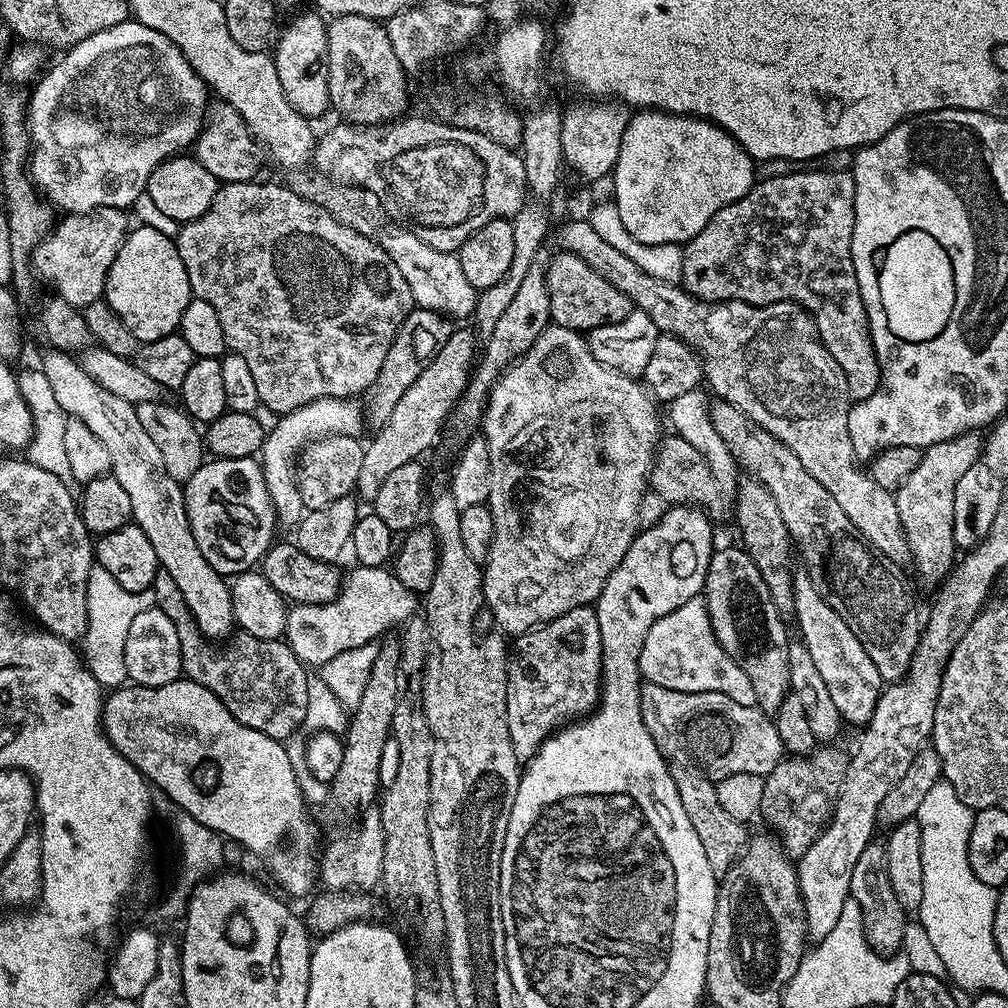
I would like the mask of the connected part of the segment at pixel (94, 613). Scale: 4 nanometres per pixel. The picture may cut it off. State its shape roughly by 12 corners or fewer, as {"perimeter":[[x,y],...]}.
{"perimeter":[[100,564],[86,582],[82,659],[101,689],[128,680],[126,634],[152,591]]}

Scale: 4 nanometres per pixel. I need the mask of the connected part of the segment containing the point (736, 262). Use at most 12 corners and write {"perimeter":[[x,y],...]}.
{"perimeter":[[856,183],[753,184],[683,245],[709,302],[790,300],[849,397],[880,367],[852,261]]}

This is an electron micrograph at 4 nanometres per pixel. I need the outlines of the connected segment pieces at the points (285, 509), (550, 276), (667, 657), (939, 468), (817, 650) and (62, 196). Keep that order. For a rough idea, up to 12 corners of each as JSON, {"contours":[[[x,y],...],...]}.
{"contours":[[[324,397],[283,413],[260,451],[281,529],[305,506],[298,452],[324,435],[361,435],[355,397]],[[582,258],[547,263],[552,324],[587,334],[634,311]],[[703,595],[658,618],[640,675],[669,690],[756,706]],[[963,432],[923,449],[894,494],[917,574],[939,585],[958,556],[954,486],[980,457]],[[793,575],[794,619],[845,725],[870,722],[882,681],[862,642]],[[158,30],[90,34],[26,104],[64,214],[131,209],[210,89]]]}

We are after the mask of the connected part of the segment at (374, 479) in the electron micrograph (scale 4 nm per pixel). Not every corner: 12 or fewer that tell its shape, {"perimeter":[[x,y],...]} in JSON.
{"perimeter":[[457,327],[367,441],[354,489],[371,502],[449,423],[478,360]]}

